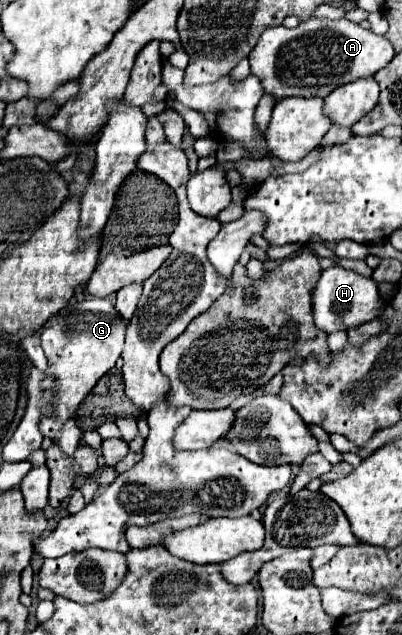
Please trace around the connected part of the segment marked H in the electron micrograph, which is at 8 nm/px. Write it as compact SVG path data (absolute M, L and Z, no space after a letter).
M332 265L320 273L320 279L312 289L312 309L316 327L332 333L338 329L346 331L348 327L358 327L366 321L376 319L382 313L382 299L378 295L378 285L374 279L362 277L340 265Z

